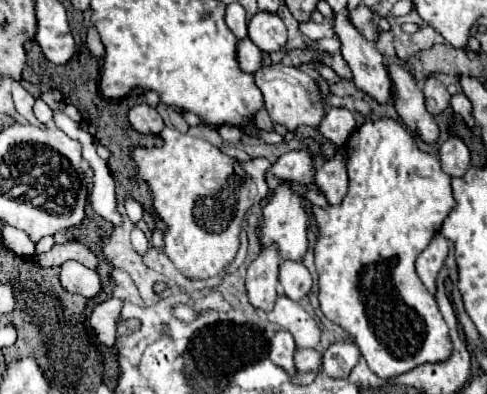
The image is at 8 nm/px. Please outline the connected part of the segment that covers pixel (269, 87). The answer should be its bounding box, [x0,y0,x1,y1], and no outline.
[256,65,326,131]

